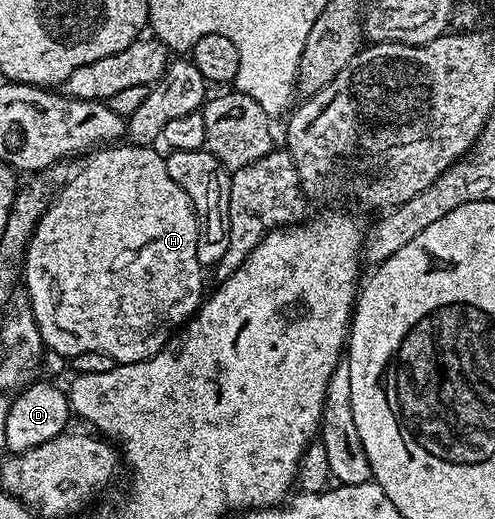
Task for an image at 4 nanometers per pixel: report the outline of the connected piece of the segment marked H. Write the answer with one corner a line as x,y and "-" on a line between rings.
120,146
101,147
95,153
97,156
76,177
73,175
57,191
46,214
42,216
38,226
32,232
28,249
24,255
22,284
27,291
28,300
32,304
32,313
36,319
40,336
44,339
44,347
49,353
57,352
60,356
71,358
78,354
93,352
94,354
106,354
116,364
133,364
154,358
154,354
158,354
168,345
177,329
187,324
195,316
197,308
202,303
202,297
205,295
205,269
198,262
200,231
196,221
196,212
192,209
192,203
186,190
182,190
182,186
178,186
178,182
174,182
174,178
170,178
170,170
166,170
165,157
159,156
155,152
157,149
152,146
116,147

